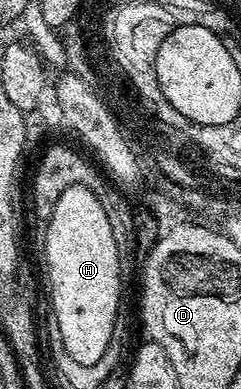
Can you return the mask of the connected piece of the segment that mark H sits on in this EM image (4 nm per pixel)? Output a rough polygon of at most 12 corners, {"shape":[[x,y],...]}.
{"shape":[[73,185],[46,220],[58,342],[98,368],[119,319],[117,241]]}

